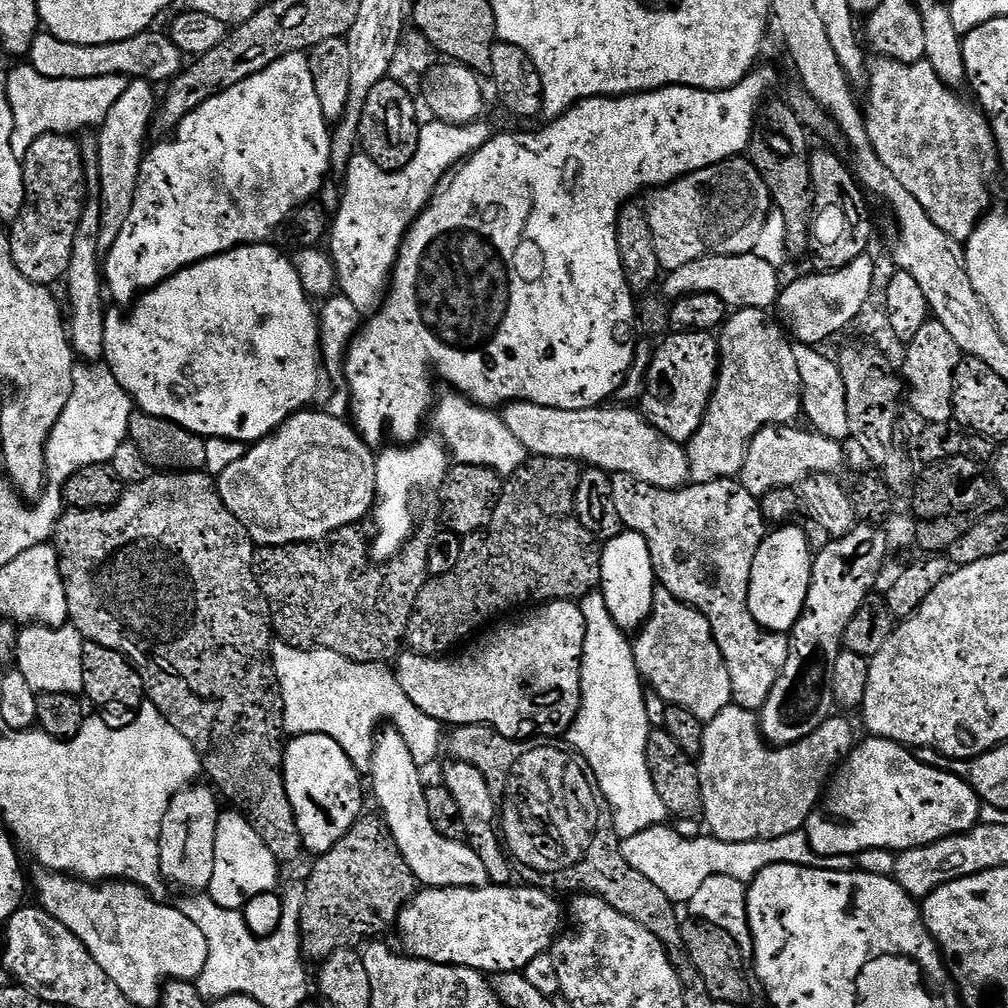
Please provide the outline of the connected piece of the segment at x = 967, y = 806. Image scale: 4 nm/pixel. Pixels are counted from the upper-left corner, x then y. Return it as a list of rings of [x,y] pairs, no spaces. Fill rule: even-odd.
[[[861,739],[848,759],[836,769],[820,803],[810,814],[806,831],[817,857],[855,858],[871,848],[885,848],[899,854],[968,832],[981,823],[982,801],[965,780],[953,772],[944,772],[941,768],[933,768],[931,764],[923,764],[919,755],[913,754],[905,745],[895,744],[893,740],[867,739]]]

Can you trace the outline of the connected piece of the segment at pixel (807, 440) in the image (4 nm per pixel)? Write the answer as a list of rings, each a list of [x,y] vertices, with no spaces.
[[[771,424],[754,434],[738,477],[738,483],[750,490],[752,496],[763,498],[775,488],[796,488],[808,476],[831,476],[839,473],[839,468],[844,464],[845,445],[815,431],[803,432],[796,427]]]

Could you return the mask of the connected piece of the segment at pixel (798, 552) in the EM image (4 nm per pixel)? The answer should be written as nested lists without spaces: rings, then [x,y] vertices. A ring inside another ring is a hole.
[[[789,522],[783,526],[773,527],[765,535],[764,541],[758,546],[758,554],[754,554],[748,587],[750,614],[754,614],[754,622],[758,622],[758,626],[762,626],[767,632],[791,633],[806,606],[806,594],[812,581],[813,559],[814,549],[808,544],[808,536],[799,523]]]

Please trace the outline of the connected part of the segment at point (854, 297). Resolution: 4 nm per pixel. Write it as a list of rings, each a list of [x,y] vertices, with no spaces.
[[[865,254],[854,258],[854,262],[850,262],[844,268],[820,270],[817,271],[817,276],[804,276],[801,280],[794,281],[793,284],[785,283],[778,297],[778,309],[780,308],[778,320],[786,329],[787,335],[795,343],[820,346],[823,340],[838,335],[851,320],[855,321],[860,315],[862,306],[865,305],[866,296],[870,294],[871,278],[874,275],[872,259],[873,257]]]

